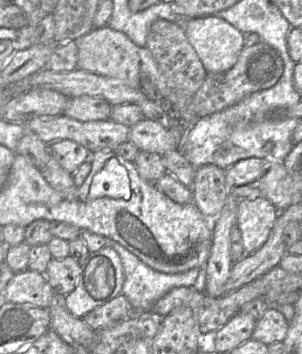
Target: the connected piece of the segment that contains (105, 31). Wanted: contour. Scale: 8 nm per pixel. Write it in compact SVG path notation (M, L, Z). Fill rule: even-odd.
M108 26L94 28L76 39L75 43L78 47L78 69L119 79L135 88L140 88L139 77L142 73L146 73L155 85L155 70L159 73L159 69L151 52L144 46L134 44L123 32L113 30Z

